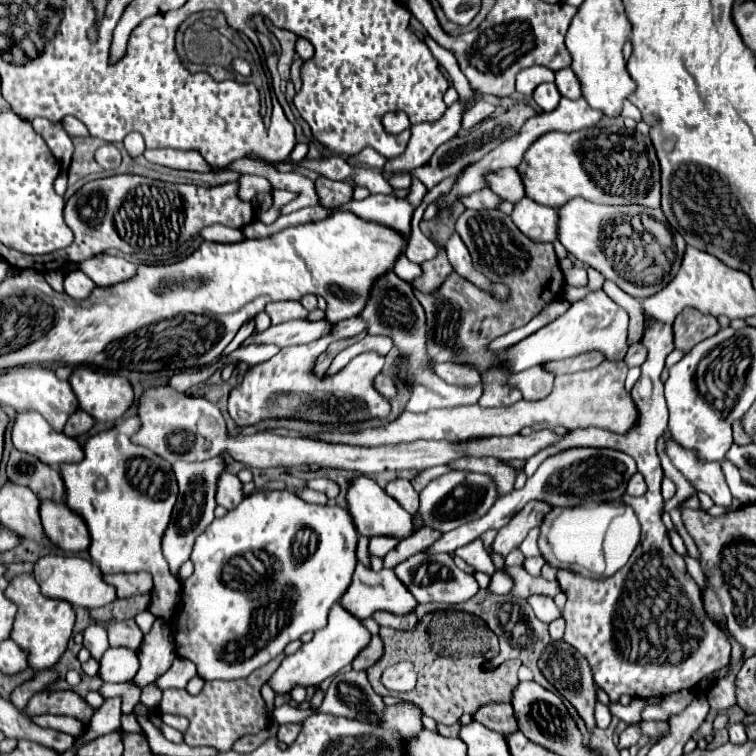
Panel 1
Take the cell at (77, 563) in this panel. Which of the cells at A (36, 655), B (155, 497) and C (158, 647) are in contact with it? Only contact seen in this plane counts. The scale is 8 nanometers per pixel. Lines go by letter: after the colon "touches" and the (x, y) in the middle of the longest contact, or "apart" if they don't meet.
A: touches (46, 595)
B: touches (97, 566)
C: apart

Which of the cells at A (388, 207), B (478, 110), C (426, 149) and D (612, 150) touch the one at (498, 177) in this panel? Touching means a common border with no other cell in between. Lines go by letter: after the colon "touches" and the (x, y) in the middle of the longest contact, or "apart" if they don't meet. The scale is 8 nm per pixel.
A: apart
B: apart
C: apart
D: touches (521, 181)

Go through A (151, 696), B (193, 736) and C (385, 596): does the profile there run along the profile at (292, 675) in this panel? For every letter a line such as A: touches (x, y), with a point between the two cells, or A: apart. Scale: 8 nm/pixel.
A: apart
B: touches (275, 670)
C: touches (349, 612)

